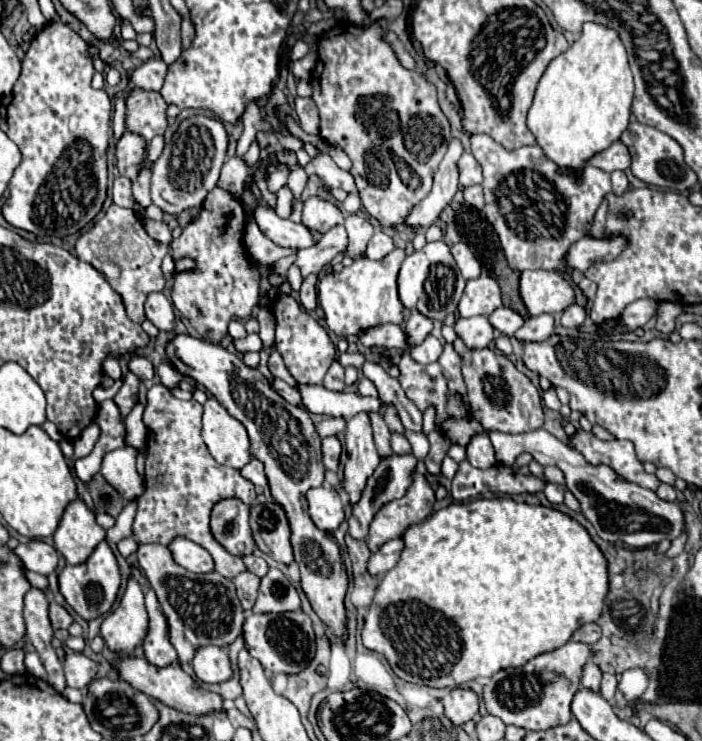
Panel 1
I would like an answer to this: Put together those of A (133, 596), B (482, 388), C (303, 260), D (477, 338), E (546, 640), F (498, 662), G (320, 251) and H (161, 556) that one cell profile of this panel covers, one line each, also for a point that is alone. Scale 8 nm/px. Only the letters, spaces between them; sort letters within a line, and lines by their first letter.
A
B
C G
D
E F
H

